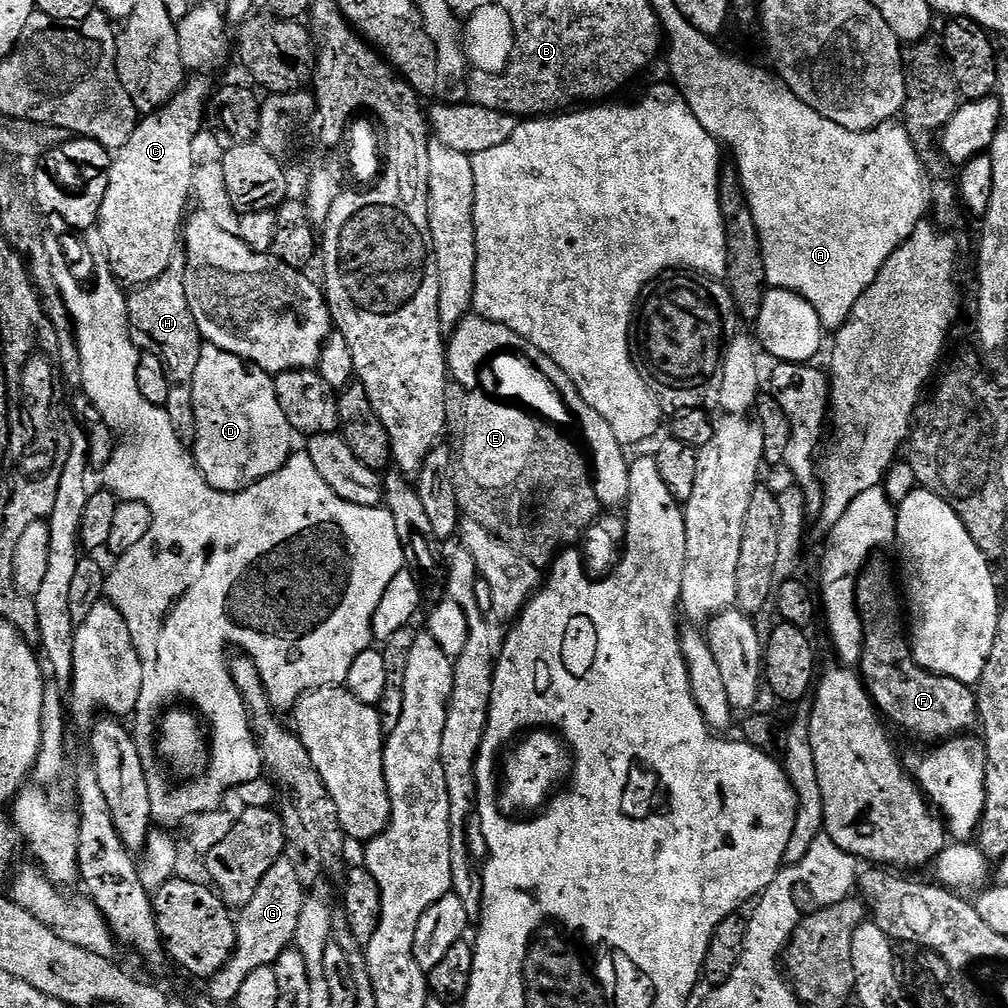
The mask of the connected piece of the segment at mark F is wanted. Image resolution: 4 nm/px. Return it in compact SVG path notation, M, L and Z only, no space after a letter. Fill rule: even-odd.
M875 560L864 565L856 582L856 609L860 611L864 648L858 672L864 687L872 695L872 703L885 721L893 720L898 727L905 728L920 740L943 742L953 736L971 733L972 727L975 729L978 724L973 685L958 682L958 678L927 672L918 666L910 655L897 577L896 580L892 577L892 568L886 561Z

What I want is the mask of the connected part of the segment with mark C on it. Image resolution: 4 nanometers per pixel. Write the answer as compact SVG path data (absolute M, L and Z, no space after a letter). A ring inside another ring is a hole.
M189 75L184 87L181 88L179 94L174 97L174 99L163 104L158 111L147 113L147 115L137 123L134 134L130 134L130 142L126 142L126 146L115 149L112 157L112 165L108 167L106 173L108 177L108 185L106 186L106 194L102 198L102 206L100 207L98 233L100 232L100 240L104 243L101 244L103 251L108 253L108 267L111 268L112 273L116 275L116 278L120 281L121 285L139 286L154 282L154 278L158 278L168 269L170 262L177 256L178 249L181 247L182 229L185 227L186 213L189 211L188 200L190 204L190 197L192 196L192 176L196 173L196 166L198 163L198 157L196 157L196 135L199 134L200 127L205 127L208 102L214 91L214 84L211 84L211 82L204 76L207 75Z

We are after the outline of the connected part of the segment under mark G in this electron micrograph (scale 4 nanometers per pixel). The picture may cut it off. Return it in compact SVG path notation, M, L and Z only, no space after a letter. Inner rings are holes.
M281 858L266 870L266 878L258 882L258 890L254 890L254 898L239 913L236 920L236 952L226 962L226 966L212 979L207 981L208 996L216 1004L231 1005L238 998L238 990L242 990L242 982L254 974L254 970L275 964L277 958L293 947L298 930L298 918L302 918L302 906L306 899L306 888L292 888L292 871L295 864L287 858Z

